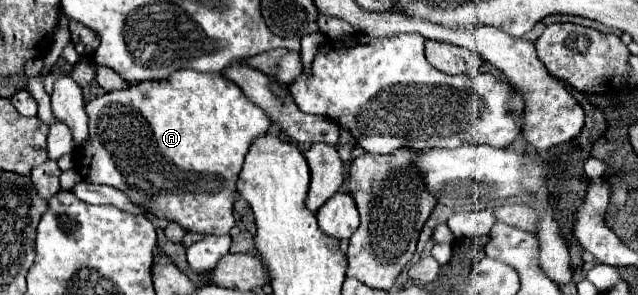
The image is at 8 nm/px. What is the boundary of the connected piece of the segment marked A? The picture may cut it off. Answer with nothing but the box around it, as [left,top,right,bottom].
[75,69,273,209]

